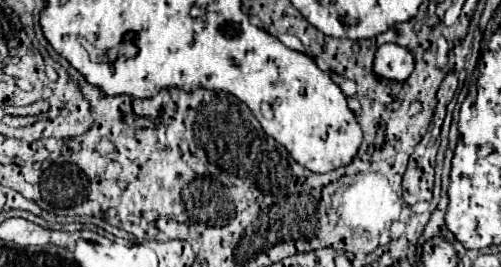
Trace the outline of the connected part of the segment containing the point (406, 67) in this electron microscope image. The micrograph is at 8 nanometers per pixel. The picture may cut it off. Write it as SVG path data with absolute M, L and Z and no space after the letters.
M384 43L374 57L374 75L386 81L404 83L414 71L414 57L408 49L396 43Z

